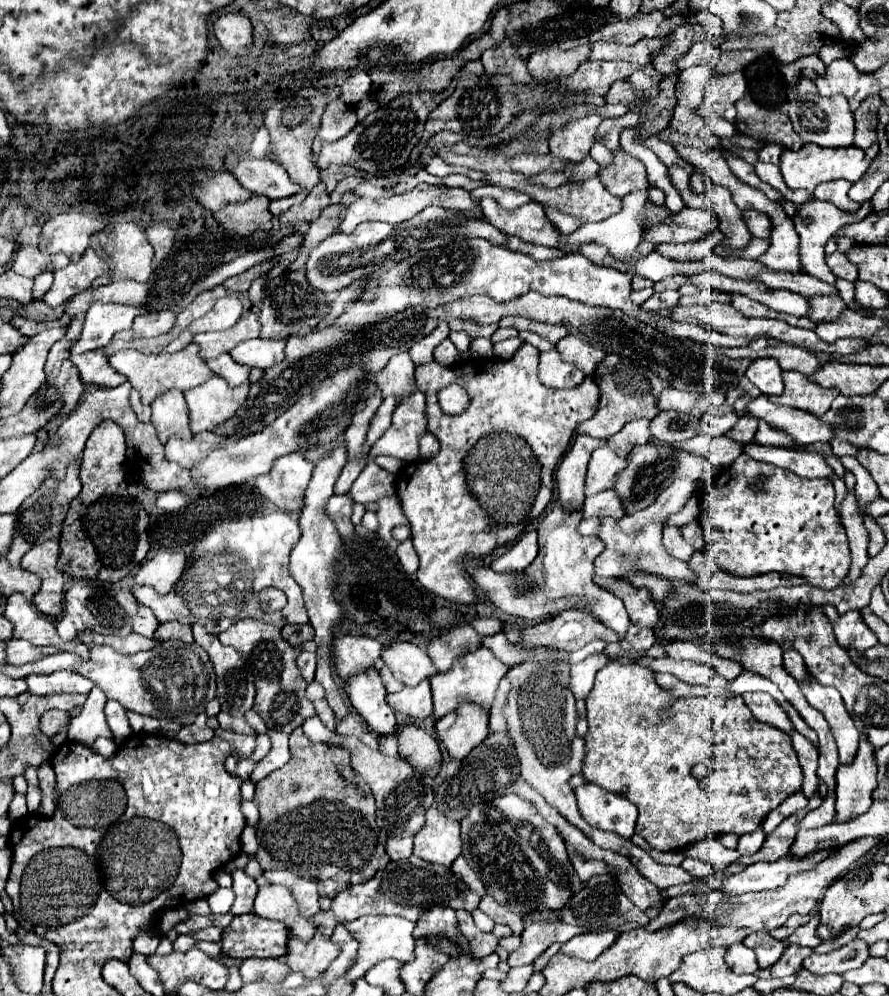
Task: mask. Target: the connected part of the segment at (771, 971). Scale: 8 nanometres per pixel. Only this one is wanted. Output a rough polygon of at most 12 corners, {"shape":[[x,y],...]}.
{"shape":[[787,945],[779,963],[759,969],[759,977],[787,977],[799,971],[809,947]]}

